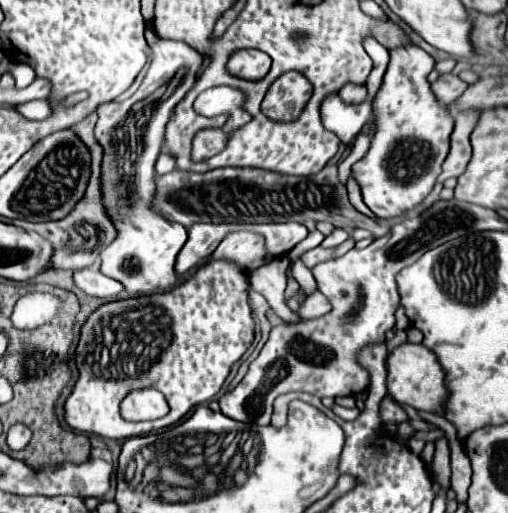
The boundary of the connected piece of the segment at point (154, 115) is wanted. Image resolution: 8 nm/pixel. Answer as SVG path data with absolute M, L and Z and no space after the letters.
M155 41L151 45L151 65L149 71L141 83L141 87L123 103L111 101L97 109L99 121L95 127L95 139L103 147L103 161L101 161L101 193L103 193L103 207L107 209L107 217L115 221L117 237L103 253L99 253L101 273L123 283L129 295L151 295L151 293L163 293L177 285L177 273L175 273L175 257L181 251L187 241L187 229L175 221L167 221L165 217L159 217L151 209L151 197L155 197L155 161L161 153L163 141L165 141L165 125L173 113L173 107L185 97L185 93L191 89L195 79L199 77L203 57L191 49L187 43L181 41Z

